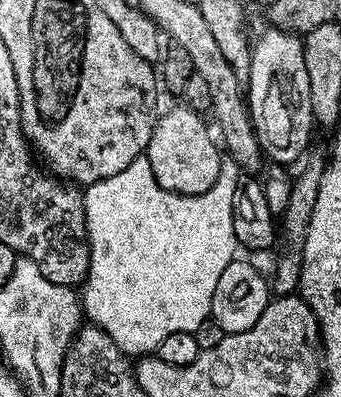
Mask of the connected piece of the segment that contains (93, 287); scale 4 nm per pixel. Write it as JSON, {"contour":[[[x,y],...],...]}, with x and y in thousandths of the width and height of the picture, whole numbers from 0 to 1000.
{"contour":[[[399,401],[367,433],[328,438],[328,448],[305,448],[249,476],[264,668],[235,763],[249,804],[308,829],[317,851],[372,899],[460,889],[481,851],[501,841],[578,839],[619,804],[622,741],[639,733],[645,690],[689,662],[686,632],[704,625],[680,569],[680,489],[692,489],[701,441],[695,413],[657,408],[633,458],[598,489],[522,494],[481,481],[443,443],[440,416]]]}

